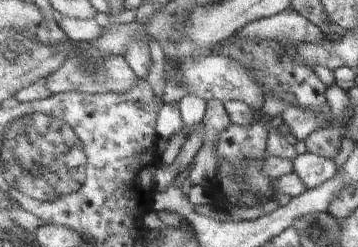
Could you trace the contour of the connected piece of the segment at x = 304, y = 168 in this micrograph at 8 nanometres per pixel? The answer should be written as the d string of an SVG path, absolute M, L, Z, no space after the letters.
M306 151L293 160L293 172L310 190L331 181L337 173L337 165L332 159Z

